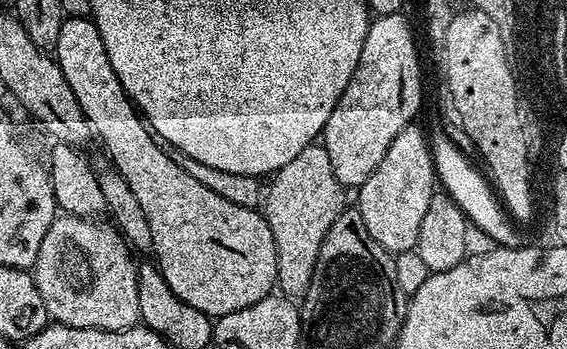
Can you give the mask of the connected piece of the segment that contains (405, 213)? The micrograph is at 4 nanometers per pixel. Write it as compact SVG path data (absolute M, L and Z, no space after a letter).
M409 125L398 133L398 137L390 145L386 157L382 157L382 165L366 177L364 184L359 187L360 203L358 209L362 213L362 221L366 221L366 229L370 229L370 237L378 241L390 253L413 250L418 241L418 228L422 226L422 217L426 214L426 205L430 205L430 197L437 190L436 164L432 161L432 148L429 140L424 139L416 125Z

